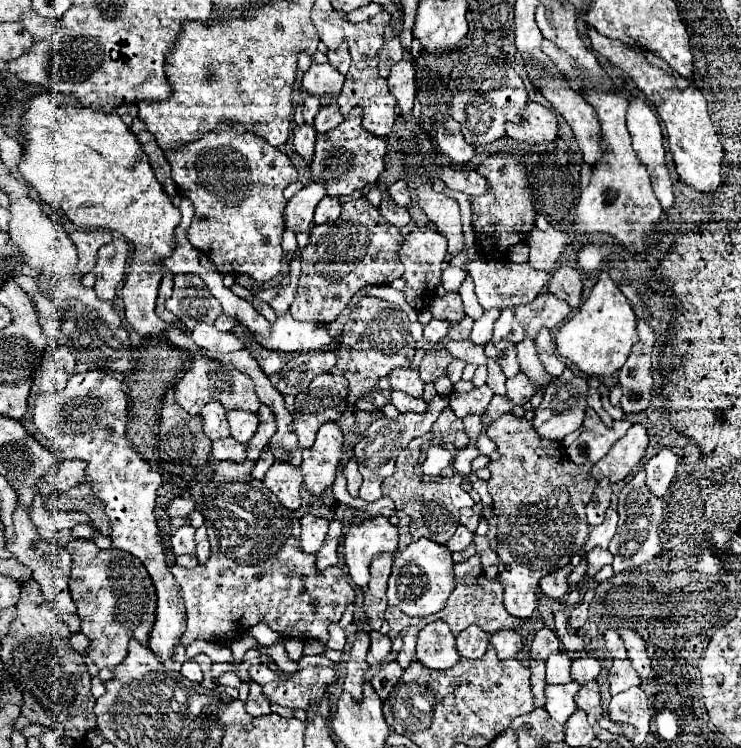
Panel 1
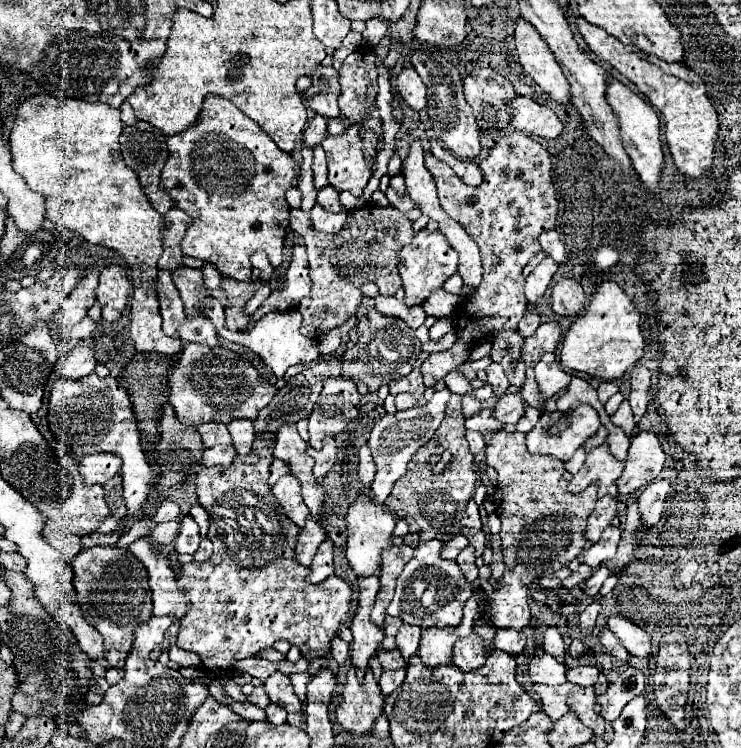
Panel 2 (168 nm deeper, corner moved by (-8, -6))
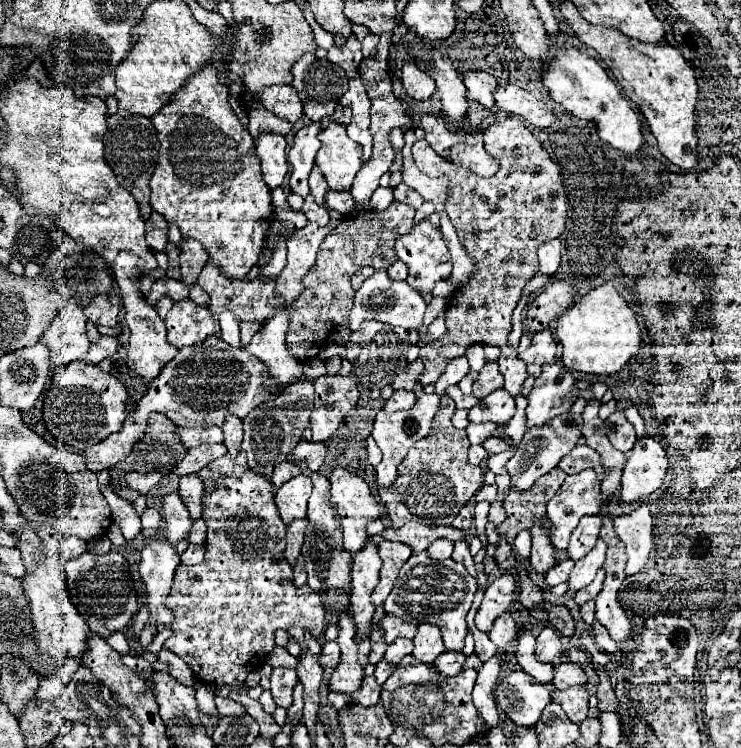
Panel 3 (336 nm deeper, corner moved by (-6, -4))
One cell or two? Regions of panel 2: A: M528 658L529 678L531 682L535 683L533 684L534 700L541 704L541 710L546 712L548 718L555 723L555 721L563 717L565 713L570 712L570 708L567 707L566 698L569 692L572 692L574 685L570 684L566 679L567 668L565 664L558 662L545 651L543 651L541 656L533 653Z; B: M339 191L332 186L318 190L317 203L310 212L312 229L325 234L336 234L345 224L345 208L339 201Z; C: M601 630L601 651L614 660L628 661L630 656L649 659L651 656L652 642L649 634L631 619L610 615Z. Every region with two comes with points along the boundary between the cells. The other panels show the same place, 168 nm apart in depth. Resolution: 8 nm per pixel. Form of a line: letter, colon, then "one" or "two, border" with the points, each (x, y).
A: two, border (567, 682), (564, 681), (557, 685), (535, 683)
B: two, border (317, 203), (329, 212), (344, 211)
C: two, border (606, 626), (618, 641), (630, 655)

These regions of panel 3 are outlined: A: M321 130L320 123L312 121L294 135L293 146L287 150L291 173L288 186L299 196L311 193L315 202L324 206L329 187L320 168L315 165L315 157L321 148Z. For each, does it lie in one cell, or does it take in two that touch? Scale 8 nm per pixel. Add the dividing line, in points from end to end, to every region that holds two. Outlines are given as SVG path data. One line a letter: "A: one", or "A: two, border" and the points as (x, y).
A: two, border (314, 164), (307, 176), (307, 185), (310, 192)

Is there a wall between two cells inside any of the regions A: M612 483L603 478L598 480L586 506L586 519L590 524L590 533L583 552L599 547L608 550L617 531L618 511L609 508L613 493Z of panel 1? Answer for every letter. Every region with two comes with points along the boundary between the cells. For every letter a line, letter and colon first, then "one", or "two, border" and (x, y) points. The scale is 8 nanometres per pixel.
A: two, border (609, 508), (604, 513), (602, 522), (591, 528)

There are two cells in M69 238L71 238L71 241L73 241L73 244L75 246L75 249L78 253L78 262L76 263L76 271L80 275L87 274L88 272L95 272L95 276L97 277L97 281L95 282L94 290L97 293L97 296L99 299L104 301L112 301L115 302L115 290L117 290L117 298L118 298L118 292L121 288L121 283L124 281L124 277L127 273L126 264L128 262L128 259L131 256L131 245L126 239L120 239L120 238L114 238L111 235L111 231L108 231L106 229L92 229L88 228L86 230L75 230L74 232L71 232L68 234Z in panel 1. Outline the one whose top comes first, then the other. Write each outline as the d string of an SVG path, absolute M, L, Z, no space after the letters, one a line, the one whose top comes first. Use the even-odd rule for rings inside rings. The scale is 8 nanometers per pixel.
M106 229L75 230L68 234L78 253L76 271L80 275L93 271L97 262L97 251L105 244L112 242L111 231Z
M114 238L97 251L97 262L93 272L97 277L94 290L99 299L115 302L127 273L126 264L131 256L131 245L126 239Z

